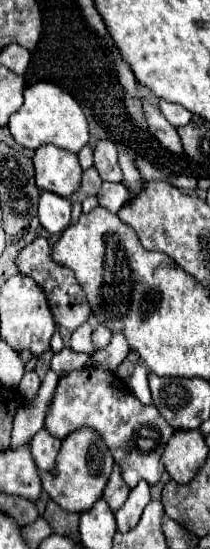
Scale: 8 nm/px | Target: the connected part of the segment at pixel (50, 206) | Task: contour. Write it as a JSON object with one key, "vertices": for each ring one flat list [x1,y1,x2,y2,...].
{"vertices":[[41,192,39,220,47,232,51,234,63,232,71,222,71,202,59,194]]}

